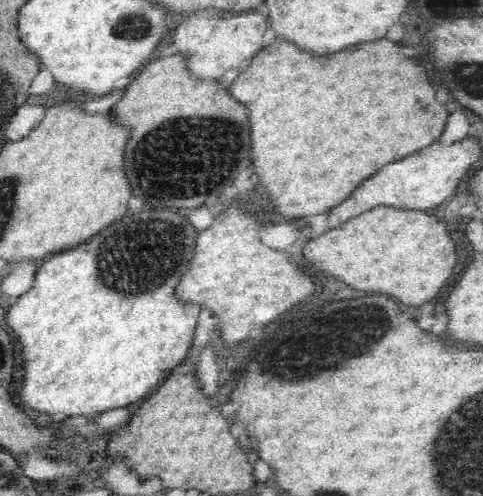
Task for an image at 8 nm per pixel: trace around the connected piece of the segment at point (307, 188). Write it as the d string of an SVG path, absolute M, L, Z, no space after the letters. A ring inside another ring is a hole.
M386 38L325 55L315 55L292 41L278 39L260 49L231 86L230 94L246 104L252 122L252 166L260 178L258 188L272 198L278 214L302 216L304 220L312 220L315 214L345 202L363 180L388 162L436 143L449 117L446 106L436 100L428 72L414 58L404 56L400 44Z

